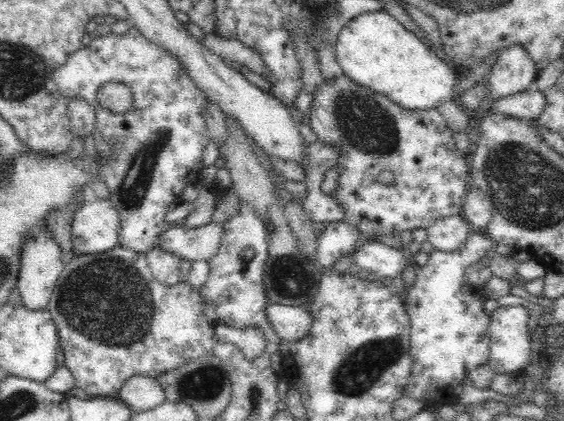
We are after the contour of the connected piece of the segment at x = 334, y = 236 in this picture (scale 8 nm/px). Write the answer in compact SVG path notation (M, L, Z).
M345 220L329 222L317 235L317 261L319 268L330 268L339 257L347 256L353 249L361 233Z

